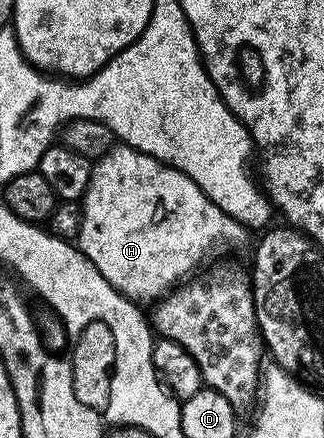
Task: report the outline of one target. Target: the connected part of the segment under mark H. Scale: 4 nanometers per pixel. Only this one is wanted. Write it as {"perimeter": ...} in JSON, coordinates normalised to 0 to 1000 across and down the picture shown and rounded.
{"perimeter":[[[358,329],[287,372],[272,429],[247,459],[253,509],[235,548],[241,568],[346,658],[417,694],[472,692],[577,642],[608,619],[599,614],[620,603],[623,589],[642,587],[682,553],[698,562],[747,562],[765,541],[759,518],[679,484],[568,393],[386,329]]]}

